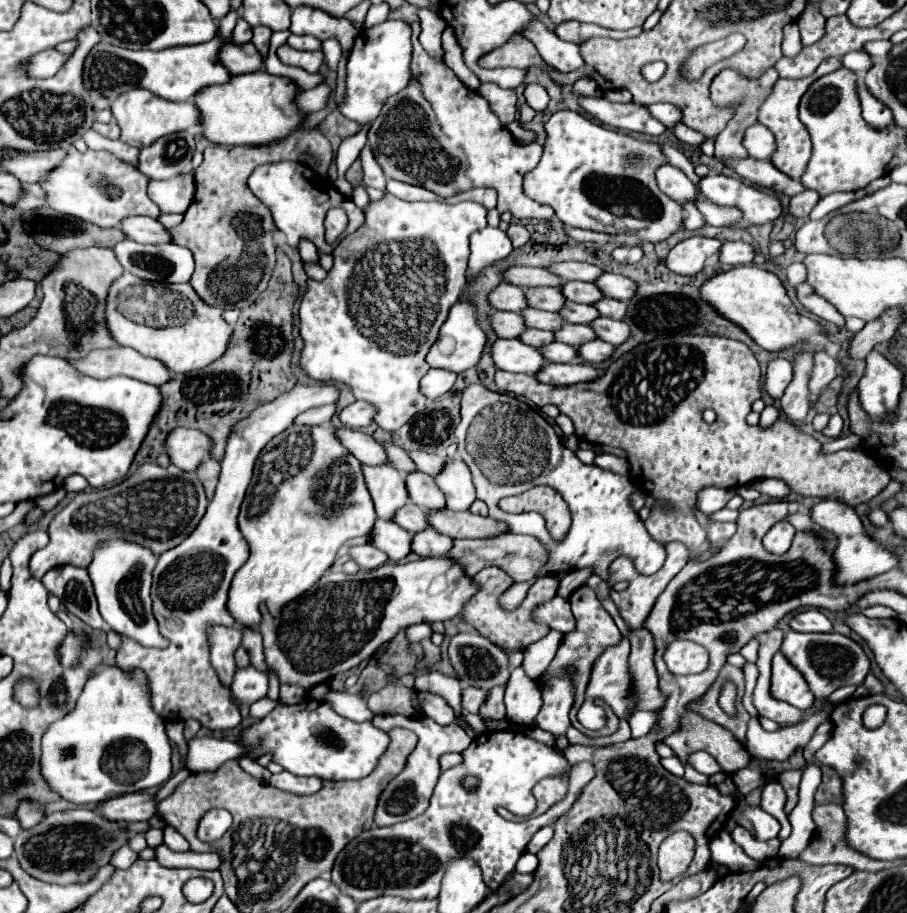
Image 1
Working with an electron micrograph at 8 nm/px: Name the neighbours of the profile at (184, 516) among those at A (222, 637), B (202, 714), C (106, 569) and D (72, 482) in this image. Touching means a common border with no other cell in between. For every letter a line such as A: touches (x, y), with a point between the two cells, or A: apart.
A: apart
B: touches (189, 533)
C: touches (124, 539)
D: touches (80, 491)

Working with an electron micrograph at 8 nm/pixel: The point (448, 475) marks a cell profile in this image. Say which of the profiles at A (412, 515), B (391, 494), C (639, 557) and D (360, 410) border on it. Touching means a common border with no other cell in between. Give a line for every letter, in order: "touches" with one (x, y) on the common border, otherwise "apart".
A: apart
B: apart
C: touches (470, 473)
D: apart

